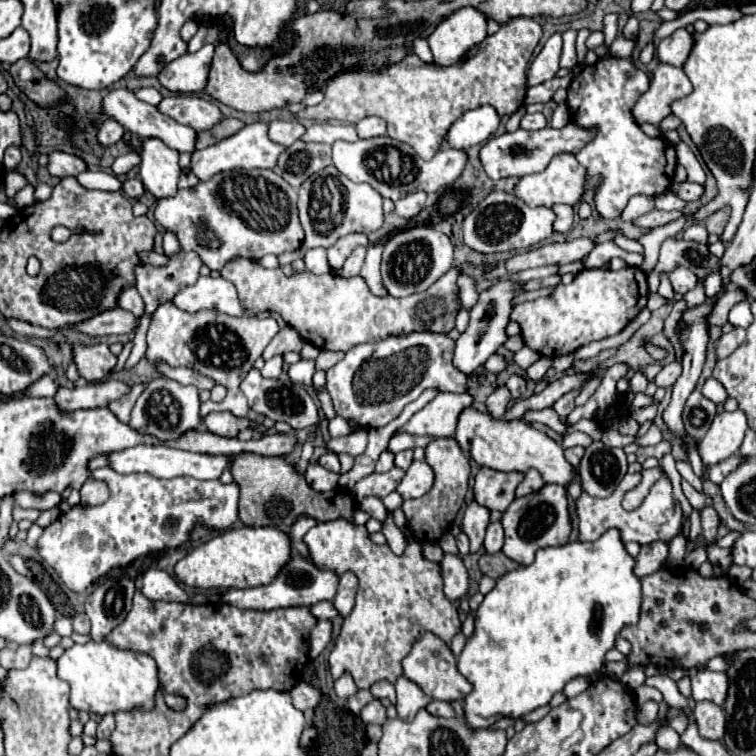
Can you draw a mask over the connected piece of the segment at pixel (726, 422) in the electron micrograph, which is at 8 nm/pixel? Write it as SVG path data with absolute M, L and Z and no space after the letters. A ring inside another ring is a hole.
M738 409L734 413L720 413L712 421L708 433L698 443L698 453L702 457L704 467L716 465L740 451L746 425L746 415Z

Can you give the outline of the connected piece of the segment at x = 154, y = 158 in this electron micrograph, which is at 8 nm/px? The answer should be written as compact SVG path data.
M144 139L144 149L140 151L140 177L144 187L156 197L172 197L176 193L176 183L182 173L178 165L178 151L164 145L160 139Z

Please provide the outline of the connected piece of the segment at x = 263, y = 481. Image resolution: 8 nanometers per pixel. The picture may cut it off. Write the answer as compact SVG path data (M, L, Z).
M254 453L236 455L232 461L232 477L240 487L240 521L248 527L276 527L290 531L300 517L312 517L318 523L346 519L354 523L356 499L346 487L316 493L300 471L284 457L262 457Z

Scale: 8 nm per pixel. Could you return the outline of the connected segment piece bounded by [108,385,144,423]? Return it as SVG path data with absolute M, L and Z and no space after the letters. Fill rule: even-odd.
M132 385L130 393L124 395L124 397L120 397L118 401L112 401L112 403L108 405L108 409L110 409L120 421L128 423L128 421L130 421L130 411L132 411L132 407L134 407L138 395L142 393L142 389L144 389L144 385Z

